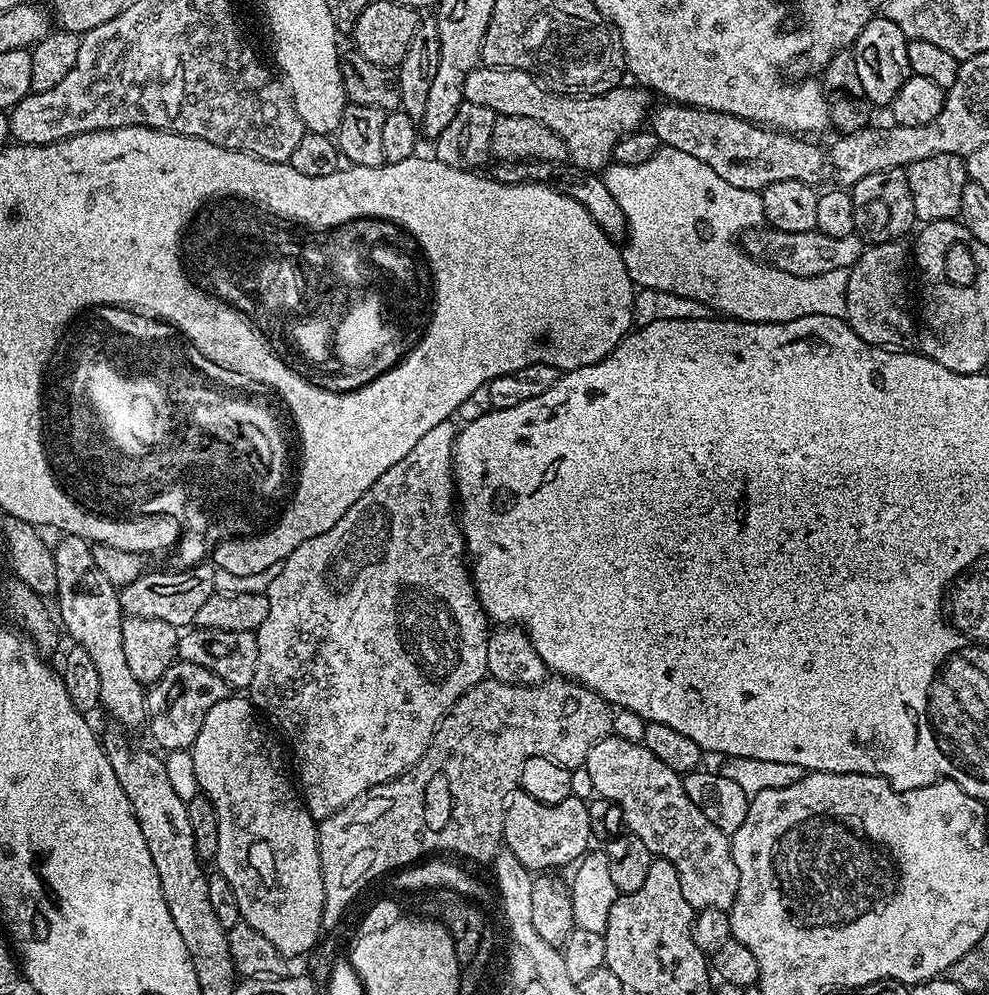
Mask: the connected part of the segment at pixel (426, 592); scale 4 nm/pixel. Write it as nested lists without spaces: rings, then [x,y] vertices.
[[[452,420],[442,422],[429,430],[414,445],[414,450],[402,458],[402,462],[394,462],[326,534],[318,534],[318,538],[310,538],[294,550],[279,565],[278,571],[271,577],[266,595],[268,597],[268,613],[266,622],[256,629],[258,642],[258,666],[254,666],[254,678],[250,689],[250,699],[265,717],[269,716],[280,727],[282,735],[288,739],[292,752],[296,755],[296,772],[300,775],[298,788],[302,793],[304,805],[317,822],[354,802],[364,792],[369,792],[374,786],[394,780],[403,772],[415,766],[428,749],[436,729],[444,715],[453,708],[478,681],[488,676],[488,637],[490,621],[480,605],[470,575],[470,564],[466,559],[464,534],[460,530],[460,521],[454,511],[454,481],[452,479],[452,447],[456,441],[457,425]]]

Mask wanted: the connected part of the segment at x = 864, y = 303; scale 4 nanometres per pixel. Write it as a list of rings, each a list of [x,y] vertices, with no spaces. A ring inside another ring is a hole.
[[[892,240],[888,244],[872,244],[871,246],[865,247],[864,252],[858,258],[858,262],[853,264],[851,268],[848,269],[848,281],[846,282],[846,310],[844,311],[843,319],[848,321],[848,325],[854,330],[854,334],[858,334],[858,338],[862,338],[866,342],[870,342],[874,346],[879,348],[886,348],[889,350],[899,349],[901,346],[907,345],[904,344],[908,340],[908,335],[913,335],[914,324],[912,328],[912,316],[914,320],[914,312],[908,309],[908,288],[904,285],[904,267],[910,264],[910,248],[904,245],[904,242],[900,240]]]

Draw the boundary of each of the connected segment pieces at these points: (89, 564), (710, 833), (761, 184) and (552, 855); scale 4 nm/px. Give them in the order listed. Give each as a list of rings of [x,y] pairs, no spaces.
[[[61,535],[60,541],[52,548],[52,557],[56,567],[55,603],[60,603],[58,620],[63,631],[72,635],[71,643],[86,650],[94,667],[98,670],[98,679],[102,685],[100,702],[103,711],[108,711],[117,720],[119,727],[133,730],[146,720],[144,697],[145,685],[134,678],[130,666],[126,666],[126,654],[122,650],[122,626],[125,617],[120,610],[120,593],[98,570],[94,562],[92,544],[77,535]]]
[[[616,735],[600,739],[587,754],[584,765],[595,793],[621,810],[627,831],[641,838],[653,857],[671,862],[679,876],[682,894],[694,910],[731,909],[737,896],[739,873],[729,833],[714,825],[693,802],[686,793],[681,773],[661,762],[643,743]]]
[[[664,102],[660,109],[653,111],[650,116],[650,130],[659,138],[661,145],[673,148],[674,150],[682,150],[682,154],[690,154],[694,158],[698,158],[698,162],[706,162],[710,166],[710,170],[714,170],[714,174],[718,174],[718,178],[726,178],[726,182],[730,182],[730,186],[738,186],[742,190],[750,190],[751,192],[760,192],[766,186],[770,186],[774,182],[790,182],[797,180],[798,182],[806,182],[807,184],[816,186],[819,185],[819,180],[823,178],[824,172],[826,176],[826,169],[829,167],[830,160],[824,152],[816,144],[811,144],[811,139],[801,138],[796,134],[789,134],[786,132],[777,132],[767,126],[752,124],[749,120],[743,120],[737,116],[730,114],[722,114],[721,112],[710,112],[706,108],[694,108],[686,104],[678,104],[675,102]]]
[[[523,790],[508,795],[504,807],[503,843],[522,866],[533,873],[544,874],[549,870],[560,870],[567,864],[575,865],[589,851],[588,839],[594,825],[589,805],[574,795],[567,796],[557,804],[543,804]]]

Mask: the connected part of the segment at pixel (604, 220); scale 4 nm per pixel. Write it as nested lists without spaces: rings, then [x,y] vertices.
[[[496,160],[489,167],[488,174],[491,179],[503,184],[526,184],[529,181],[551,184],[552,187],[560,189],[570,198],[574,198],[574,202],[582,205],[590,214],[590,218],[594,218],[594,222],[598,222],[600,229],[613,242],[625,239],[628,223],[622,214],[622,206],[618,206],[618,202],[614,202],[614,196],[610,194],[610,190],[606,190],[603,179],[597,173],[586,172],[568,162],[555,164],[554,162],[538,162],[537,160],[519,160],[518,162]]]

